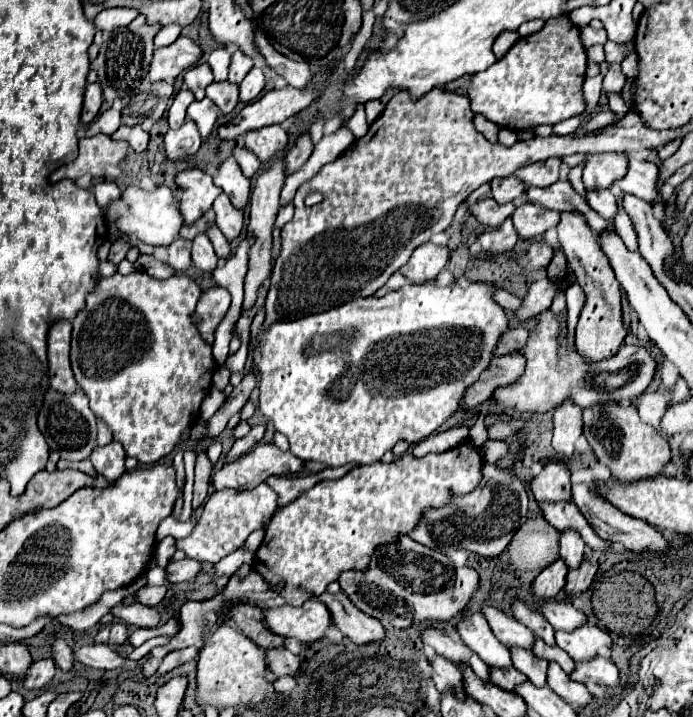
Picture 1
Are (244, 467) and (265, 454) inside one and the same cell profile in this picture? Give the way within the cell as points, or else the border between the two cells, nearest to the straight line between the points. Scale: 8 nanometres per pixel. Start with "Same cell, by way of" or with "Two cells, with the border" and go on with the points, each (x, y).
Same cell, by way of (255, 466)

